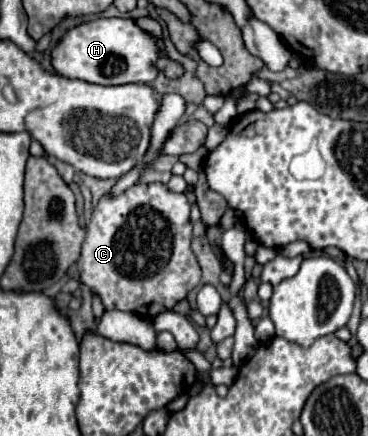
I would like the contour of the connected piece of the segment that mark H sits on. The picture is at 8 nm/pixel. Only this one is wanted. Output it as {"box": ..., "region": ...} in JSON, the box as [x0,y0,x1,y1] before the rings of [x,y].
{"box":[51,18,157,86],"region":[[[97,18],[83,22],[63,34],[51,50],[53,68],[67,78],[77,78],[101,86],[127,84],[133,80],[157,78],[157,44],[137,28],[133,18]]]}

